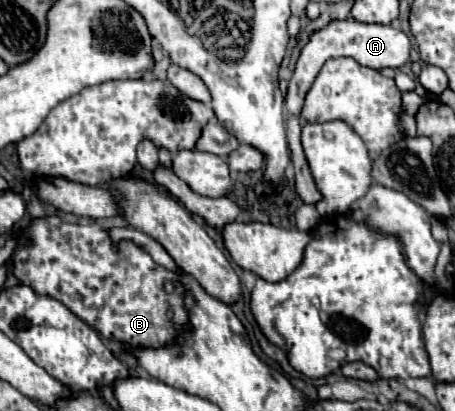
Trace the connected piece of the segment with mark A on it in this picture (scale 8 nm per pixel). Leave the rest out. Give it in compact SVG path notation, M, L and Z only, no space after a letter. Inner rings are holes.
M344 19L344 21L332 21L330 25L326 25L324 29L316 31L308 45L302 49L300 59L296 63L296 71L288 83L288 93L286 93L286 135L288 135L288 147L292 151L292 163L296 169L296 191L300 195L300 199L304 203L318 203L318 199L322 199L322 195L318 195L316 183L312 179L312 173L308 169L304 151L302 151L302 143L300 143L300 111L304 105L304 97L308 93L308 89L312 87L318 71L322 69L322 65L332 59L332 57L352 57L356 59L360 65L370 67L370 69L384 69L384 67L392 67L398 69L402 67L408 59L410 59L410 39L406 37L404 31L390 27L390 25L368 25L368 23L360 23L354 19Z

